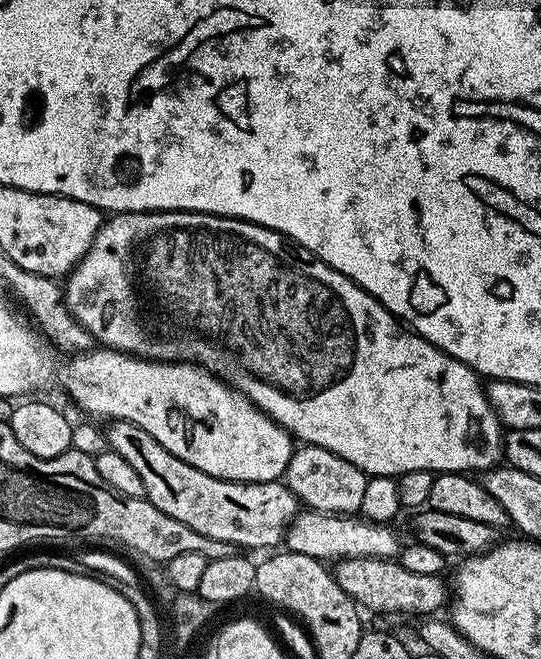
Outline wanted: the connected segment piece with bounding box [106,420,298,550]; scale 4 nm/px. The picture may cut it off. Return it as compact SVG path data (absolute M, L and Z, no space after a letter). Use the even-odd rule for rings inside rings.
M117 420L109 423L106 428L106 435L108 438L108 447L111 451L122 454L122 458L126 458L126 462L130 462L132 469L138 473L138 478L142 478L142 486L144 487L144 496L154 506L158 506L158 510L162 510L162 514L170 514L170 518L178 518L178 522L186 522L186 526L190 526L190 530L194 530L198 534L206 534L206 538L218 538L218 542L226 542L227 544L235 546L240 550L252 550L248 548L268 548L264 550L272 550L283 541L284 534L288 530L290 521L297 516L298 513L298 497L295 492L288 489L287 484L280 480L271 480L270 482L262 482L261 484L249 484L238 480L219 480L210 474L206 474L202 470L198 470L194 466L190 466L186 462L182 462L182 458L178 458L174 454L170 454L170 450L166 450L166 446L162 446L162 442L158 442L150 434L146 434L146 430L142 430L142 426L134 426L125 420Z

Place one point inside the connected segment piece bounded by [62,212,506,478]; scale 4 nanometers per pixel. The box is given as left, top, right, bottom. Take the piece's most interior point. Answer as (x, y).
(320, 356)

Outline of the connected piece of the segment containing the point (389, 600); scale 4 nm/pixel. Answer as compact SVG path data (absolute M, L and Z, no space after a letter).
M346 558L335 565L334 575L351 600L372 612L413 612L419 618L428 618L439 613L436 611L450 600L449 585L445 581L444 585L440 576L414 574L396 558Z

